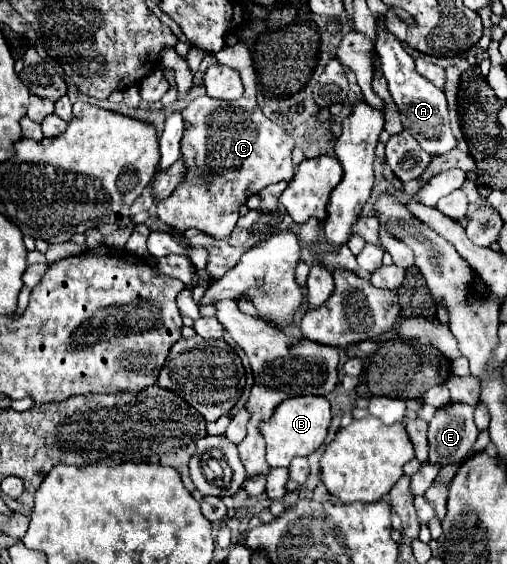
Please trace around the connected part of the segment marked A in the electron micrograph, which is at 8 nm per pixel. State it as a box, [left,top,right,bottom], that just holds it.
[375,16,457,154]

